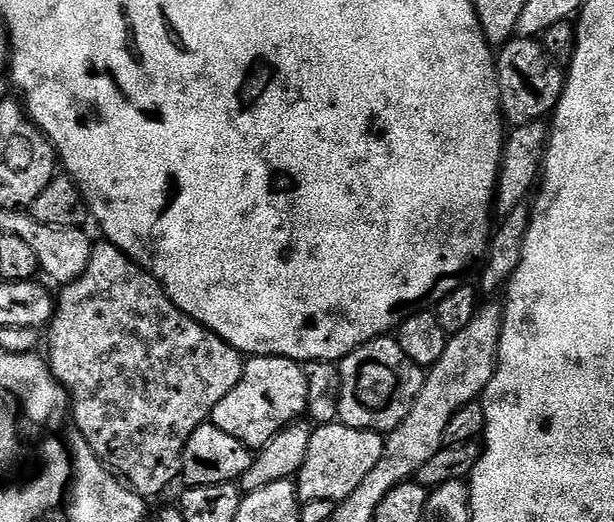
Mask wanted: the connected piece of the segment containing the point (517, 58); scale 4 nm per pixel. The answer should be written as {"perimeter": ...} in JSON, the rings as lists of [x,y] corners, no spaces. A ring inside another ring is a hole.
{"perimeter":[[[515,36],[514,40],[497,50],[496,68],[498,71],[498,103],[502,106],[503,118],[511,126],[540,121],[547,115],[553,114],[562,94],[562,89],[566,85],[566,78],[563,66],[543,51],[541,40]]]}

